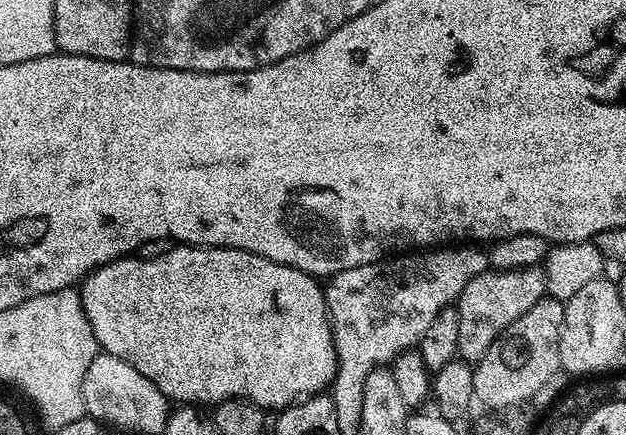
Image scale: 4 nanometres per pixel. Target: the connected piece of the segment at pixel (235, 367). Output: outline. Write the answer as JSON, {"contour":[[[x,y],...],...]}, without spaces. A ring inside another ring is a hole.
{"contour":[[[177,244],[172,248],[174,250],[165,250],[154,258],[117,258],[85,275],[79,286],[81,303],[87,312],[87,320],[91,324],[93,335],[97,337],[98,347],[104,353],[131,364],[132,368],[147,376],[161,393],[177,404],[216,404],[228,398],[246,398],[266,411],[280,412],[285,407],[294,405],[302,396],[322,393],[332,383],[337,375],[337,353],[325,308],[325,292],[322,283],[314,275],[284,266],[275,260],[267,260],[246,250],[232,250],[226,246]]]}

